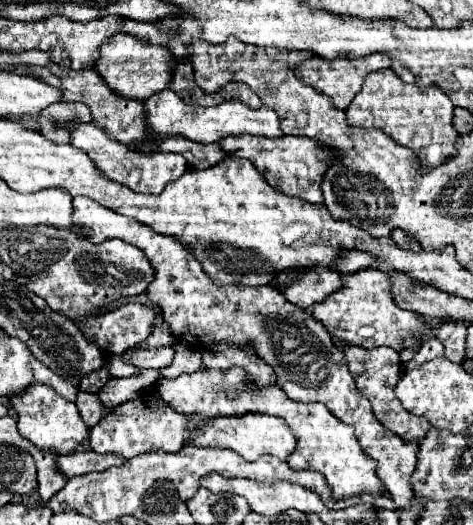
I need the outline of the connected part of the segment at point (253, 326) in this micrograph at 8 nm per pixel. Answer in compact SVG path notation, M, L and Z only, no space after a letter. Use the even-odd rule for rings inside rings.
M88 197L74 199L72 223L84 229L92 243L122 239L144 251L146 259L154 265L154 281L148 285L146 297L160 307L172 335L180 341L196 347L198 351L206 349L206 345L214 341L232 341L238 345L254 341L258 357L272 365L278 385L286 395L302 403L324 403L334 417L352 425L362 451L378 463L376 475L398 503L398 509L410 505L414 495L410 475L414 473L418 443L404 441L374 417L370 401L354 385L344 353L332 343L322 323L312 321L304 309L286 301L286 297L270 285L258 289L222 289L220 285L212 285L212 281L206 279L206 273L202 273L196 257L190 249L182 247L180 241L158 235L140 221L118 215Z

